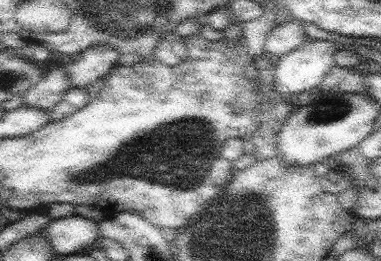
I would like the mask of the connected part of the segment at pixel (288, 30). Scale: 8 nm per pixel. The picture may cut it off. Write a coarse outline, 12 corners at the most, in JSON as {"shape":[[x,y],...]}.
{"shape":[[301,21],[273,28],[264,52],[277,61],[306,42]]}

